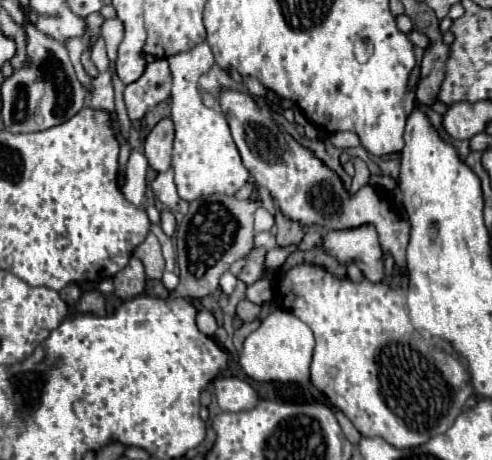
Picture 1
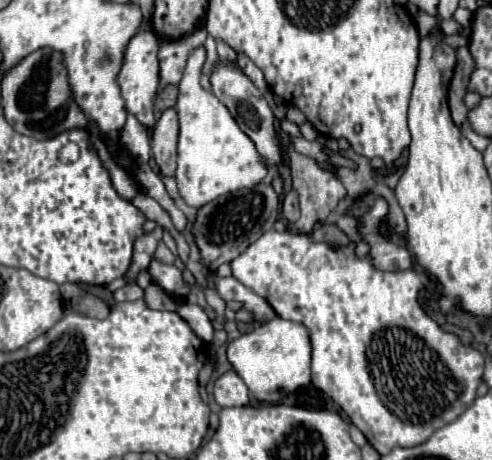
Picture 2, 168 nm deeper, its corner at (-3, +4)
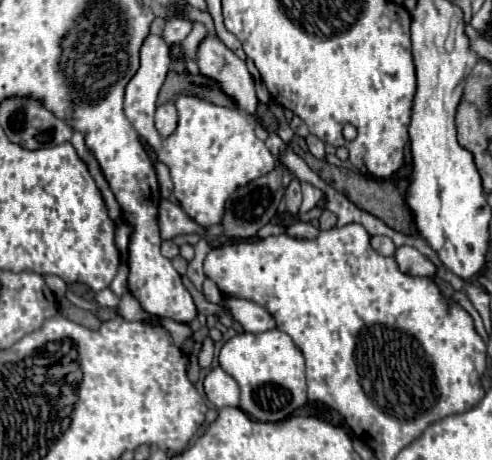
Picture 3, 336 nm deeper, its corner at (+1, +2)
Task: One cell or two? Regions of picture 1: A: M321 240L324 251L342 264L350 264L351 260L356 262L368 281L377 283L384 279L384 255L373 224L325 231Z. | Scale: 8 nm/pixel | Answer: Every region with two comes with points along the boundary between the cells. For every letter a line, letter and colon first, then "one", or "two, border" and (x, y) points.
A: one

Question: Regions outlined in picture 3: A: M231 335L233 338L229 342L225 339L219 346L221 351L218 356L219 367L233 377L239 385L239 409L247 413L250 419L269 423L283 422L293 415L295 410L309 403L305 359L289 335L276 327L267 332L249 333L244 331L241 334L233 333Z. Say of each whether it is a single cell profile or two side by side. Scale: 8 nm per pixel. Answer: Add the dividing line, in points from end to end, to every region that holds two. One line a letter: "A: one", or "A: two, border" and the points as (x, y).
A: one

